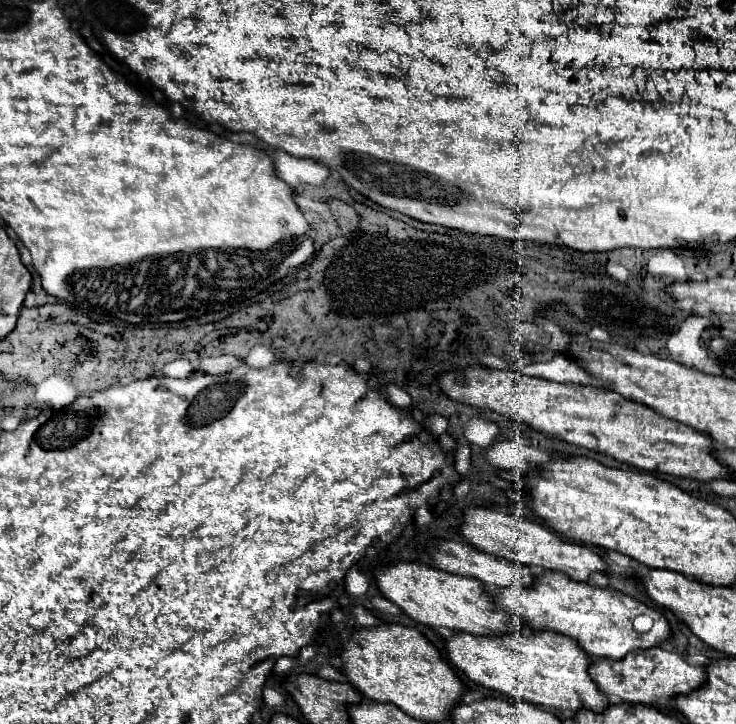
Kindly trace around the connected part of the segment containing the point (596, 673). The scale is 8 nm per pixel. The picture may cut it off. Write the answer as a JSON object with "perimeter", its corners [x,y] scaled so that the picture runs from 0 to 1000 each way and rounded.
{"perimeter":[[[899,894],[864,896],[840,913],[807,910],[802,916],[802,935],[821,960],[842,963],[845,968],[872,971],[872,974],[905,971],[910,963],[924,957],[938,957],[940,952],[951,949],[959,941],[954,921],[938,919],[924,902],[905,899]]]}

